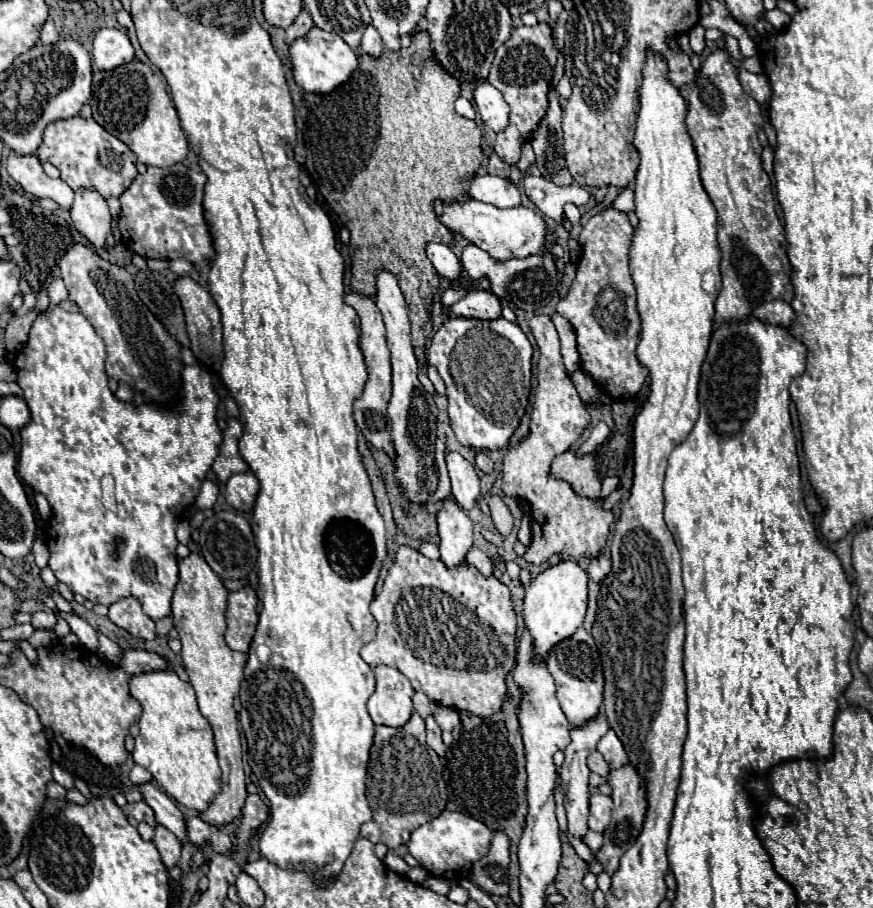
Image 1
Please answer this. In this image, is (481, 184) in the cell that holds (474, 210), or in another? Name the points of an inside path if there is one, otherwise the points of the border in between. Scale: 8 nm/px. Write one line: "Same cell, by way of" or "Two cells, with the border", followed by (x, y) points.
Two cells, with the border (472, 198), (476, 199), (477, 201), (482, 201), (483, 203), (495, 205), (495, 207), (500, 208), (513, 208), (522, 206)

